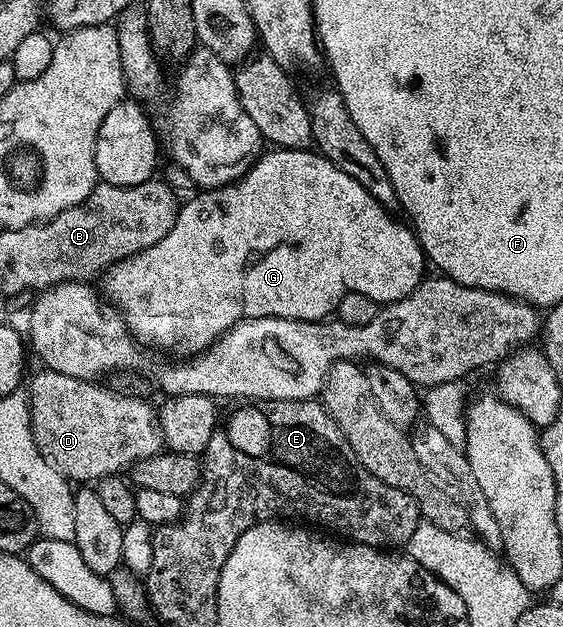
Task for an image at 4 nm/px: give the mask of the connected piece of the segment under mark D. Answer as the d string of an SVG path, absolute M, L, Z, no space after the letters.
M41 370L30 380L30 427L34 430L34 441L59 477L71 482L97 482L105 476L117 476L133 468L136 462L152 458L163 451L162 431L158 429L158 414L155 405L138 396L125 396L110 388L101 388L101 383L72 378L68 374Z

